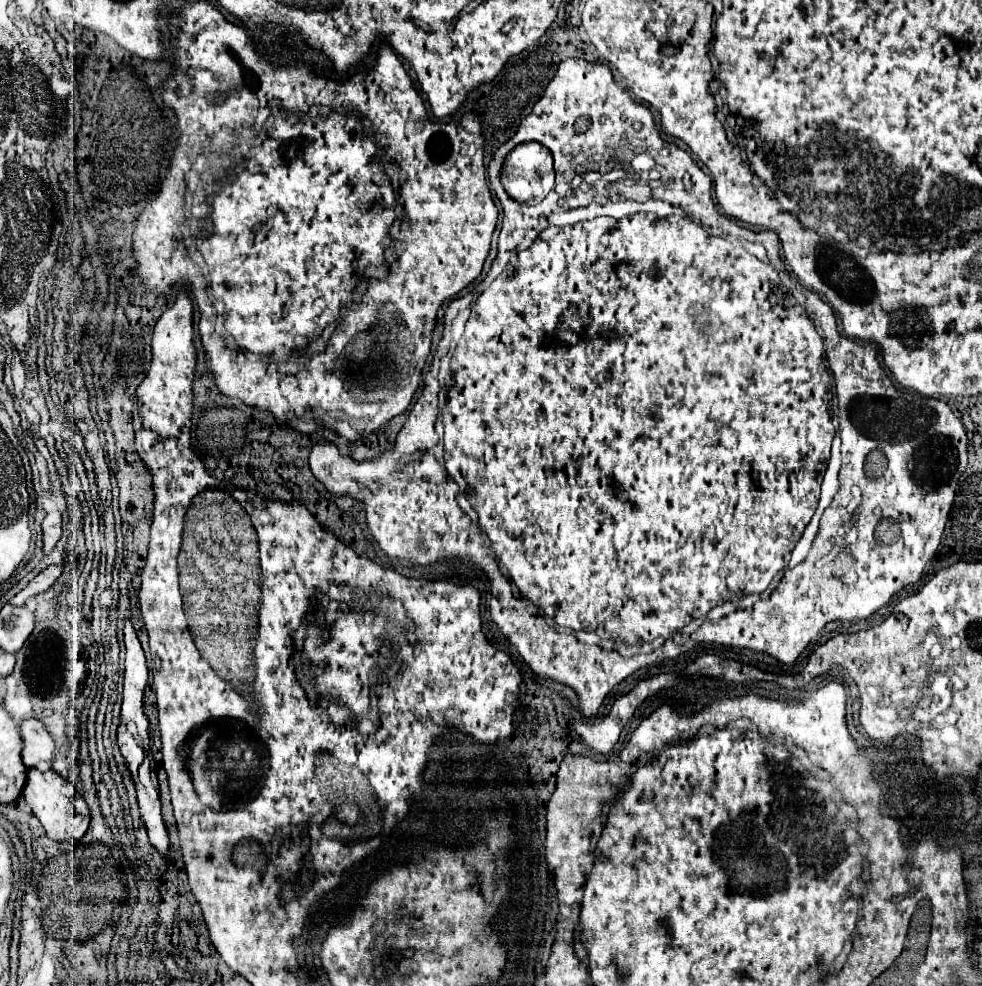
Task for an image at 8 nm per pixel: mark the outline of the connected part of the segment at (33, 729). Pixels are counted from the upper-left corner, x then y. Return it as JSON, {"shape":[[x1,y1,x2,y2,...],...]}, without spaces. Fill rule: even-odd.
{"shape":[[24,719,20,721,20,737,22,737,22,763,26,767,38,767,42,763,52,761,54,741,50,733,38,719]]}

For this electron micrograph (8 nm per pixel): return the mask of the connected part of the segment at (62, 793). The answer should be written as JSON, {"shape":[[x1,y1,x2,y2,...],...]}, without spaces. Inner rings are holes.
{"shape":[[28,769,26,773,26,785,24,785,24,799,30,805,34,817,38,817,42,829,46,835,54,841,64,841,64,839,82,839,88,823,90,823,90,811,84,803,82,797,78,797,75,786,70,781,62,779,62,775,50,771,38,771,38,769]]}

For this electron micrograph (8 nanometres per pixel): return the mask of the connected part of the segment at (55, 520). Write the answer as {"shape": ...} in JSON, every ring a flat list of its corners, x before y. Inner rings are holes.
{"shape":[[52,511,42,521,42,545,44,545,44,553,50,553,60,537,62,537,62,517,60,517,58,511]]}

